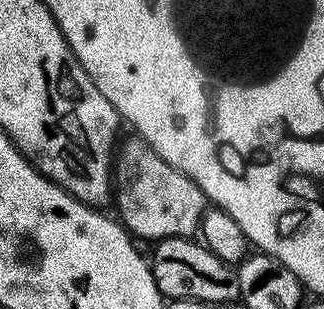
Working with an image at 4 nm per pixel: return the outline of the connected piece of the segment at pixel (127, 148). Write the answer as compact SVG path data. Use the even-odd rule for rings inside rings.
M130 136L130 141L122 140L115 153L115 201L122 225L134 238L156 243L168 237L193 237L201 228L201 219L207 208L205 192L186 173L181 173L171 163L167 163L146 141Z

